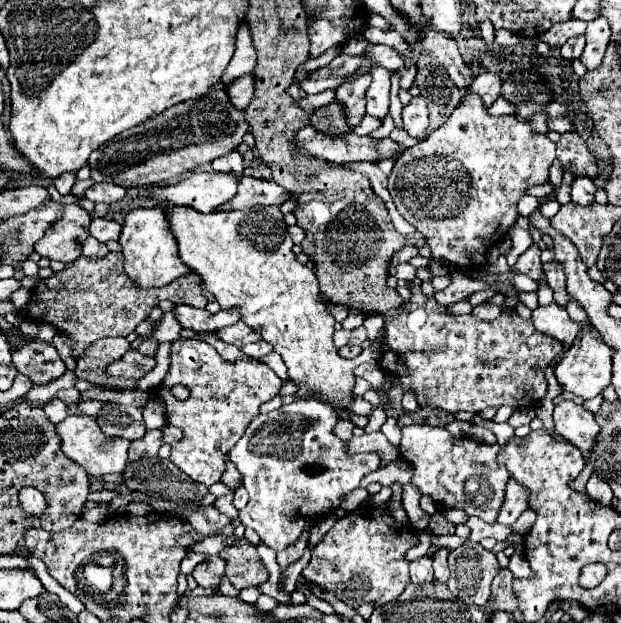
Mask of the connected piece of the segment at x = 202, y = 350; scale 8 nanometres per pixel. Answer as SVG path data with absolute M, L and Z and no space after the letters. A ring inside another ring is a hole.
M177 339L171 343L171 367L163 379L163 385L159 387L159 397L165 403L165 415L167 421L183 431L183 439L171 443L171 461L187 473L193 481L203 483L203 485L213 485L221 481L221 475L225 471L225 455L229 449L241 439L245 433L245 427L251 423L253 417L259 415L259 405L275 397L281 389L283 381L275 375L273 369L269 369L265 363L251 361L251 359L241 359L241 361L225 361L213 345L201 341L201 339ZM173 385L185 385L189 387L191 395L187 401L177 401L169 389Z

